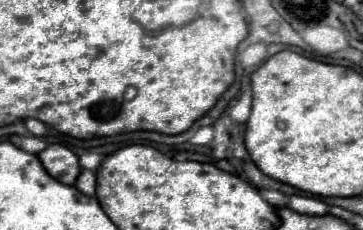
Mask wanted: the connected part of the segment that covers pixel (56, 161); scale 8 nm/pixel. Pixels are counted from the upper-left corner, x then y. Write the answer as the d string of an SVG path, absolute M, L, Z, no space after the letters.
M50 144L38 156L40 156L40 162L44 164L44 170L52 178L70 186L76 182L80 174L80 164L78 164L78 156L72 150L68 150L62 144Z

